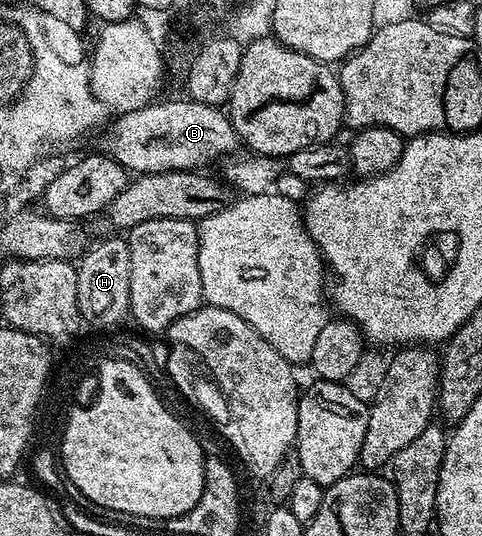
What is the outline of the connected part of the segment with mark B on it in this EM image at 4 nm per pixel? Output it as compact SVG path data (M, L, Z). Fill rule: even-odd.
M187 98L163 100L147 104L142 110L119 113L107 129L107 132L109 131L107 155L120 163L129 173L172 172L175 168L183 172L204 170L207 169L207 164L212 164L215 160L223 161L237 151L235 148L236 144L238 145L238 137L234 126L219 107L200 104L197 100Z

